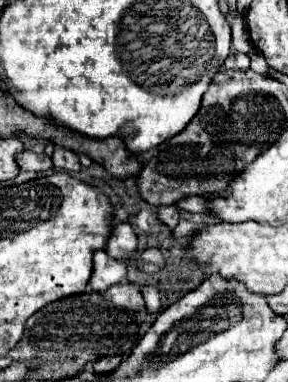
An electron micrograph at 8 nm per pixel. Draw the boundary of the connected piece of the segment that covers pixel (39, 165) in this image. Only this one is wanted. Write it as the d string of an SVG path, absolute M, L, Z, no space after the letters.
M22 151L16 155L16 161L20 169L24 171L46 171L52 167L52 159L44 153L32 153L32 151Z

